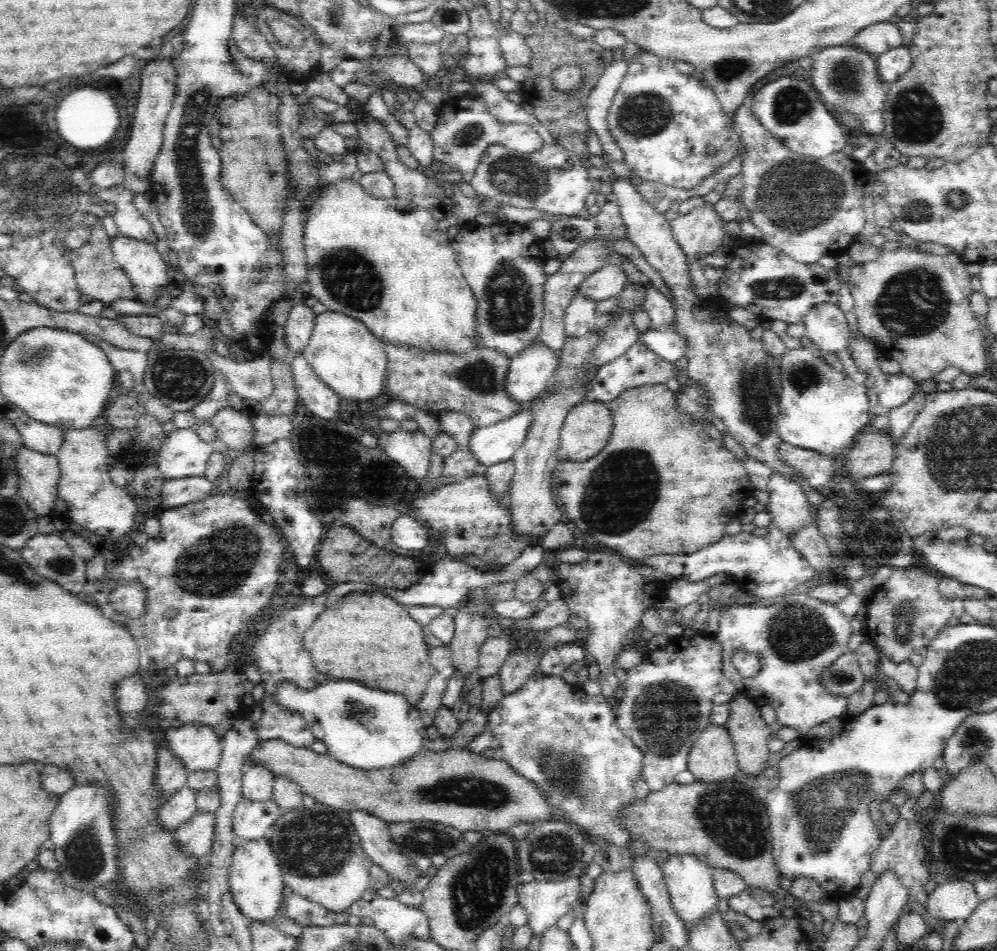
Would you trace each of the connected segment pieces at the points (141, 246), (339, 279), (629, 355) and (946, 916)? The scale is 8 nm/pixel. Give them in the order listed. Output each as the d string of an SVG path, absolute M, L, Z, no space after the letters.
M120 235L111 242L111 250L114 261L130 280L134 300L146 308L155 307L162 292L169 287L167 265L155 246Z
M358 177L346 179L335 185L322 185L319 194L311 203L307 210L304 228L304 247L307 259L307 279L311 288L312 296L326 306L327 310L333 310L346 316L351 316L362 321L370 330L370 333L386 346L398 346L412 350L416 348L422 353L451 352L454 355L464 356L474 350L480 350L480 335L477 329L477 308L478 303L471 288L462 275L457 264L457 259L453 248L449 246L447 235L440 234L437 222L433 215L407 200L398 198L374 199L368 192L362 189Z
M637 341L624 356L620 356L620 358L616 358L612 362L603 364L598 368L595 372L590 392L587 394L587 399L609 405L623 392L626 392L626 390L636 389L639 386L646 385L666 385L666 382L675 373L676 369L673 363L659 358L656 353L652 353L652 350L646 347L646 344Z
M937 880L931 887L925 906L936 918L960 923L965 921L981 902L972 880Z

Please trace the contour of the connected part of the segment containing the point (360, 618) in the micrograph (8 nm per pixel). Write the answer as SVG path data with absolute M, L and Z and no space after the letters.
M380 588L354 590L346 598L328 606L307 628L303 646L310 654L310 660L318 673L331 678L350 678L354 682L366 682L378 690L392 690L404 695L412 706L417 705L424 697L429 680L435 674L429 661L429 646L422 634L423 626L410 618L406 606L383 593Z

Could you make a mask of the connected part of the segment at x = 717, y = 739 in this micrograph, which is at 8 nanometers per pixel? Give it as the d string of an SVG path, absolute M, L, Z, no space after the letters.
M708 726L690 750L688 770L696 781L718 782L737 776L735 745L726 726Z

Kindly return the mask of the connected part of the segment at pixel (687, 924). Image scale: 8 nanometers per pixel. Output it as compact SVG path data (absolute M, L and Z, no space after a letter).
M670 855L664 862L663 875L665 878L666 890L672 903L674 913L682 921L684 929L690 932L706 919L720 913L717 909L720 898L716 894L713 881L714 866L700 861L694 855Z

